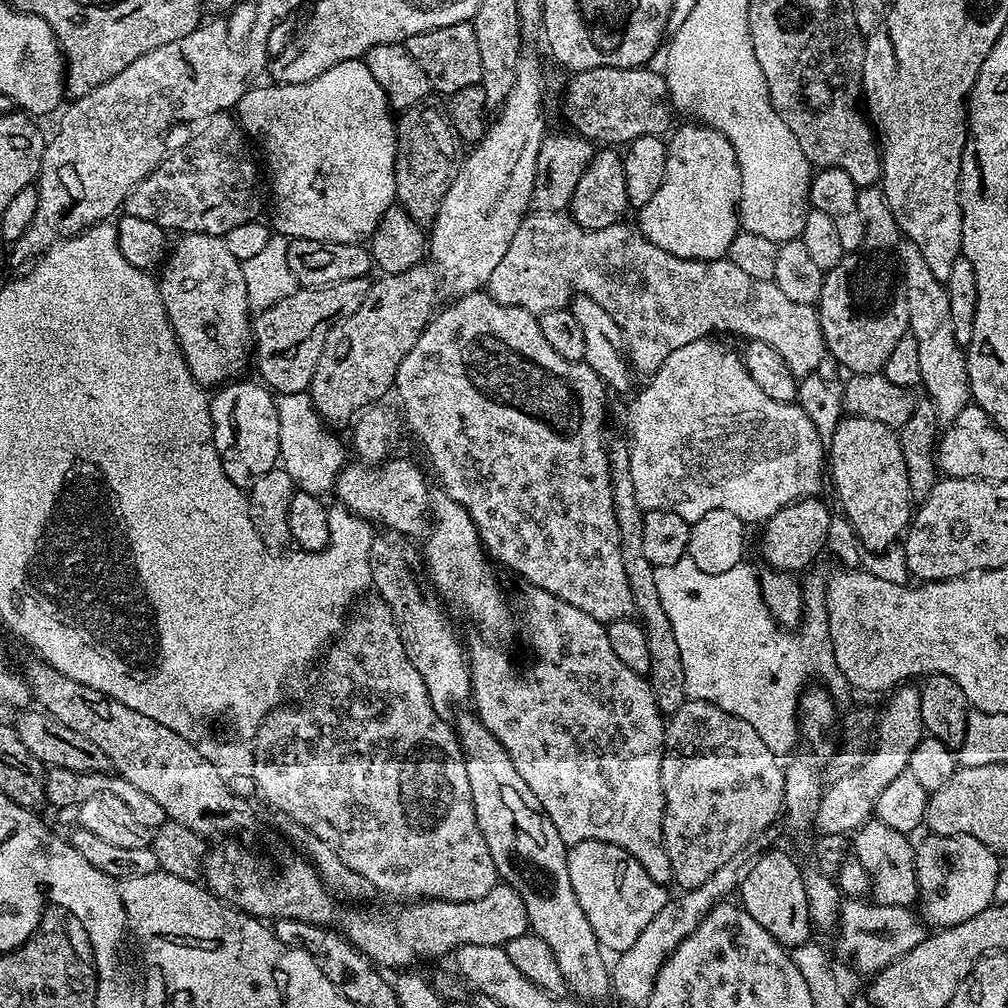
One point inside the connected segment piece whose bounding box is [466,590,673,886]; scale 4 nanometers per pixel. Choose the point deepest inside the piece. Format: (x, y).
(585, 732)

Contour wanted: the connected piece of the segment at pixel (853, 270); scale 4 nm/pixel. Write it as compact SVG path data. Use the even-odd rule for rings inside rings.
M846 254L838 266L827 269L818 301L827 355L852 374L881 371L898 338L909 335L906 294L897 273L895 276L880 261L883 259L864 255L868 254Z

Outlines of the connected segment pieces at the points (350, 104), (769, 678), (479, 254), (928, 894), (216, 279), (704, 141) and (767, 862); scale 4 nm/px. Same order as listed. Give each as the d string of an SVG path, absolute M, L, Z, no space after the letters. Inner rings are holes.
M363 59L347 60L330 66L326 74L318 74L318 78L305 84L273 82L265 88L256 87L249 87L234 112L245 133L255 143L256 140L260 143L272 171L276 213L270 219L271 227L279 235L293 240L310 238L335 244L367 241L382 214L397 203L394 186L396 126L382 86L374 82L374 74L370 74Z
M685 555L678 562L674 562L670 566L662 566L655 571L655 585L658 586L661 606L666 610L666 617L669 618L671 629L674 630L674 639L678 642L678 649L682 658L682 671L685 675L684 686L687 699L717 704L722 710L734 714L734 718L742 718L742 722L750 722L750 726L754 726L754 730L758 733L758 738L762 738L762 742L766 742L766 746L770 746L772 752L785 754L784 752L790 751L795 746L796 740L798 744L798 705L802 689L811 681L808 679L811 676L821 676L824 680L832 680L837 679L838 676L832 659L832 646L828 638L828 610L824 607L823 595L819 591L817 593L812 592L809 596L807 593L804 600L804 614L798 627L795 630L785 630L776 623L776 619L770 614L770 610L760 593L760 577L757 569L752 569L748 562L730 566L730 570L726 570L722 574L706 574L700 572L698 566L694 566L691 558Z
M528 50L521 51L514 90L510 90L506 102L495 113L496 121L487 125L484 137L469 151L472 153L459 161L450 190L446 190L446 198L442 198L442 206L430 225L430 256L444 267L443 283L445 280L456 294L479 292L487 285L502 254L510 247L510 238L514 238L518 226L529 215L538 150L546 135L543 100L544 72L540 60Z
M931 834L925 835L925 837L921 844L915 845L916 877L920 887L918 908L924 911L924 914L922 913L923 919L929 925L931 925L930 923L936 924L932 926L937 929L949 928L958 922L966 922L970 918L974 918L974 914L989 908L994 898L994 881L997 880L1002 867L1001 857L982 842L978 842L978 838L934 836Z
M194 232L181 235L179 239L176 249L174 244L163 265L164 273L158 276L160 297L190 374L199 382L201 388L212 390L243 377L247 373L244 371L250 368L250 353L253 351L254 341L246 298L246 278L242 278L244 266L234 254L230 254L227 243L219 236Z
M688 122L680 129L675 129L676 137L667 141L668 157L666 158L666 174L662 186L646 206L638 210L638 227L640 233L654 246L662 246L666 254L674 254L683 260L722 260L730 250L730 242L734 242L737 232L741 231L738 205L742 194L742 174L738 166L738 158L730 142L718 130L701 126L696 122Z
M765 851L756 861L751 861L745 878L738 889L739 903L768 933L791 950L809 943L814 925L810 918L810 906L806 902L806 886L800 868L784 852Z

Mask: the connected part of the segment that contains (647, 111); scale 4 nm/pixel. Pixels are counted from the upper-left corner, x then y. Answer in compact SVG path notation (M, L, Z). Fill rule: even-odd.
M602 66L594 70L582 70L571 77L568 97L564 100L564 116L573 124L575 131L585 140L599 142L604 146L626 146L634 138L643 136L663 137L668 127L671 129L674 109L668 99L668 83L659 71L651 72L651 67L611 68Z

